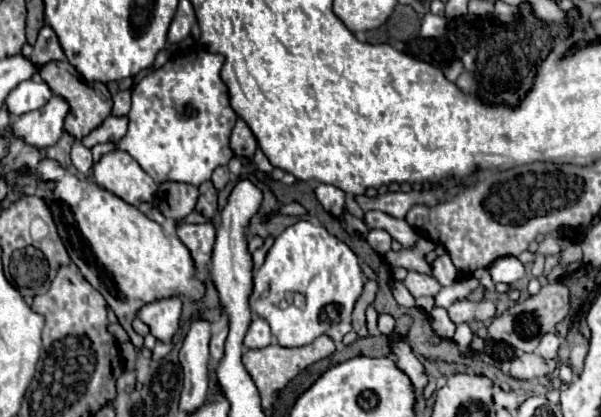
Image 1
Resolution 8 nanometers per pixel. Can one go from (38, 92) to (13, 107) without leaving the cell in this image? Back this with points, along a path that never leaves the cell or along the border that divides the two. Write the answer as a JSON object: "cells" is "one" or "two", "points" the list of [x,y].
{"cells":"one","points":[[24,89]]}

